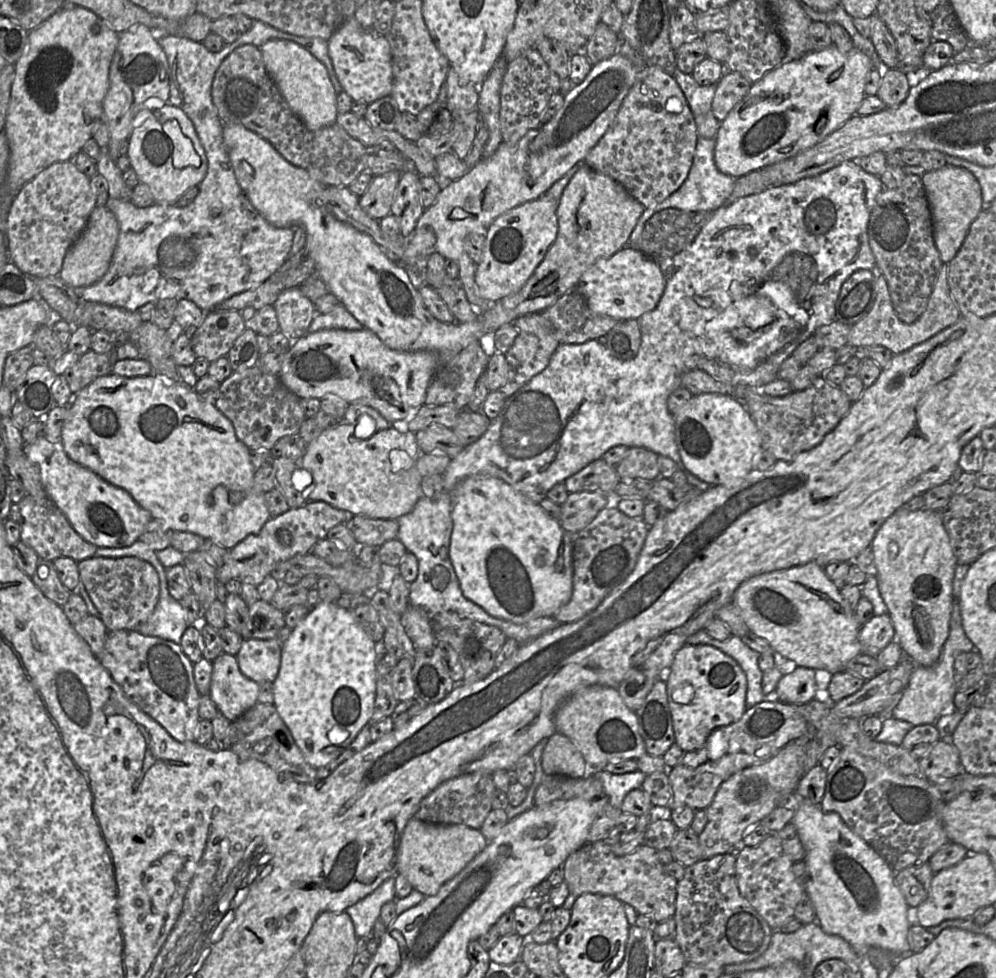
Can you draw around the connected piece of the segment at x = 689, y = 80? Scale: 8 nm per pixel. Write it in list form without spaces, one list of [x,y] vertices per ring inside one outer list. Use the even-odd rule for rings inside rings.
[[[678,68],[672,76],[681,88],[694,117],[712,111],[712,101],[717,84],[702,86],[696,82],[691,74],[683,73]]]

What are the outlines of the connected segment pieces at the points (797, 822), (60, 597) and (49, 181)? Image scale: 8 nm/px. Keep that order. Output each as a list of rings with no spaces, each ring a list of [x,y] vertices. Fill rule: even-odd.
[[[795,798],[795,813],[790,821],[797,830],[798,836],[805,848],[806,855],[804,861],[806,863],[805,891],[810,898],[816,912],[816,922],[827,934],[837,935],[846,940],[856,952],[865,952],[870,947],[879,947],[886,949],[897,955],[906,955],[911,953],[909,944],[909,930],[916,923],[916,909],[910,908],[895,881],[895,871],[868,843],[861,837],[856,835],[842,820],[836,812],[825,812],[819,804],[813,804],[809,801]]]
[[[39,559],[31,580],[45,597],[61,607],[72,593],[61,583],[52,561]]]
[[[72,160],[56,162],[29,180],[15,196],[6,220],[9,261],[30,277],[57,276],[68,249],[83,232],[92,210],[96,207],[96,190]]]

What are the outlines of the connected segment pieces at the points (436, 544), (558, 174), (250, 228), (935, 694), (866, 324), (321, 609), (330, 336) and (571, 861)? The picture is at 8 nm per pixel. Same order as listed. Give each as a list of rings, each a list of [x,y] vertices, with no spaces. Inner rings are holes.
[[[698,136],[693,163],[690,172],[678,190],[672,193],[663,202],[655,207],[646,208],[633,229],[628,244],[654,259],[660,267],[665,278],[665,289],[657,306],[645,312],[638,319],[641,329],[641,345],[636,357],[623,361],[613,356],[610,350],[596,339],[588,340],[581,344],[560,344],[552,355],[549,365],[530,381],[523,385],[516,393],[506,398],[499,415],[490,421],[486,432],[473,444],[467,445],[454,458],[451,459],[447,469],[442,474],[443,487],[436,499],[421,497],[413,510],[397,519],[399,530],[397,539],[403,543],[406,550],[415,555],[418,561],[416,579],[409,584],[409,603],[423,608],[427,613],[441,611],[453,611],[461,617],[476,620],[478,622],[498,627],[507,638],[515,639],[519,644],[527,643],[541,635],[552,631],[560,624],[553,617],[540,617],[523,624],[517,624],[494,618],[477,604],[468,600],[462,594],[457,576],[449,559],[449,546],[452,533],[452,499],[453,491],[465,479],[472,476],[490,476],[500,478],[511,485],[535,503],[545,499],[548,491],[558,483],[563,483],[568,477],[574,475],[592,461],[601,458],[610,448],[617,445],[628,447],[644,447],[674,460],[682,470],[689,484],[694,485],[702,492],[711,485],[692,474],[684,465],[675,439],[675,419],[668,409],[668,398],[671,393],[682,387],[682,375],[690,370],[703,370],[714,379],[732,386],[747,385],[750,387],[762,387],[778,378],[778,371],[782,363],[789,358],[797,347],[811,337],[818,328],[835,321],[836,302],[847,278],[857,270],[865,269],[876,271],[876,261],[868,240],[868,224],[871,211],[876,198],[884,189],[878,176],[865,172],[856,161],[845,161],[840,165],[814,177],[804,178],[796,183],[771,187],[764,191],[749,196],[730,200],[735,187],[735,180],[731,176],[721,173],[714,161],[715,139]]]
[[[617,52],[617,53],[615,53],[614,55],[612,55],[611,57],[609,57],[608,59],[605,59],[605,60],[603,60],[603,61],[601,61],[601,62],[599,62],[599,63],[597,63],[597,64],[595,64],[595,65],[593,65],[592,66],[592,68],[591,68],[591,70],[590,70],[590,72],[589,72],[589,74],[586,76],[586,78],[584,79],[584,81],[582,82],[582,83],[580,83],[580,84],[578,84],[578,85],[576,85],[574,88],[572,88],[572,90],[565,96],[565,98],[564,98],[564,104],[563,104],[563,106],[560,108],[560,110],[556,113],[556,115],[548,122],[548,123],[546,123],[546,124],[544,124],[544,125],[541,125],[540,127],[538,127],[537,129],[532,129],[532,130],[529,130],[516,144],[513,144],[513,145],[508,145],[507,143],[505,143],[505,142],[503,142],[502,141],[502,143],[500,144],[500,146],[498,147],[498,149],[496,150],[496,152],[491,156],[491,157],[488,157],[488,158],[482,158],[481,160],[480,160],[480,162],[478,162],[473,168],[470,168],[461,178],[459,178],[459,179],[457,179],[457,180],[454,180],[454,181],[452,181],[446,188],[444,188],[444,189],[442,189],[440,192],[439,192],[439,194],[438,194],[438,196],[437,196],[437,198],[436,198],[436,200],[435,200],[435,202],[429,207],[429,208],[427,208],[427,209],[425,209],[424,210],[424,212],[423,212],[423,214],[420,216],[420,218],[418,219],[418,221],[417,221],[417,224],[416,224],[416,227],[415,227],[415,229],[407,236],[407,237],[405,237],[406,238],[406,250],[405,250],[405,252],[404,252],[404,256],[403,256],[403,259],[402,259],[402,263],[399,263],[399,264],[401,264],[401,265],[403,265],[404,267],[405,267],[405,269],[407,270],[407,273],[408,273],[408,275],[409,275],[409,278],[410,278],[410,272],[411,271],[421,271],[422,270],[422,268],[424,268],[424,270],[425,270],[425,267],[426,267],[426,260],[427,260],[427,258],[431,255],[431,254],[433,254],[433,253],[439,253],[439,254],[441,254],[445,259],[446,258],[449,258],[449,259],[452,259],[452,260],[454,260],[457,264],[458,264],[458,266],[459,266],[459,280],[461,281],[461,285],[462,285],[462,287],[463,287],[463,289],[464,289],[464,291],[465,291],[465,293],[466,293],[466,297],[467,297],[467,299],[468,299],[468,301],[472,304],[472,306],[474,307],[474,308],[476,308],[476,310],[478,311],[478,312],[483,312],[483,311],[485,311],[488,307],[489,307],[489,305],[490,305],[490,303],[495,303],[495,302],[489,302],[489,301],[487,301],[487,300],[485,300],[485,299],[483,299],[481,296],[480,296],[480,294],[479,294],[479,289],[478,289],[478,286],[477,286],[477,284],[476,284],[476,282],[475,282],[475,273],[476,273],[476,268],[477,268],[477,264],[475,264],[474,262],[473,262],[473,260],[469,257],[469,255],[468,255],[468,253],[466,252],[466,250],[465,250],[465,247],[464,247],[464,240],[465,240],[465,238],[466,238],[466,236],[468,235],[468,234],[470,234],[471,232],[477,232],[477,233],[487,233],[487,230],[488,230],[488,227],[491,225],[491,223],[498,217],[498,216],[500,216],[501,214],[503,214],[503,213],[505,213],[506,211],[508,211],[508,210],[510,210],[510,209],[512,209],[512,208],[514,208],[514,207],[516,207],[516,206],[518,206],[518,205],[520,205],[520,204],[523,204],[523,203],[525,203],[525,202],[528,202],[528,201],[531,201],[531,200],[535,200],[535,199],[538,199],[538,198],[540,198],[541,196],[543,196],[546,192],[547,192],[547,190],[557,181],[557,180],[559,180],[568,170],[570,170],[577,162],[584,162],[584,159],[585,159],[585,157],[586,157],[586,155],[587,155],[587,153],[599,142],[599,140],[602,138],[602,136],[606,133],[606,131],[608,130],[608,128],[610,127],[610,125],[612,124],[612,122],[613,122],[613,120],[614,120],[614,118],[615,118],[615,116],[617,115],[617,113],[618,113],[618,111],[619,111],[619,109],[620,109],[620,107],[621,107],[621,105],[622,105],[622,102],[623,102],[623,100],[625,99],[625,97],[627,96],[627,94],[628,94],[628,92],[630,91],[630,89],[632,88],[632,86],[634,85],[634,83],[635,83],[635,81],[636,81],[636,79],[637,79],[637,74],[638,74],[638,69],[631,63],[631,61],[630,60],[628,60],[626,57],[624,57],[623,55],[621,55],[619,52]]]
[[[254,20],[253,26],[231,44],[212,53],[202,42],[185,37],[159,35],[153,32],[166,54],[169,64],[169,102],[180,108],[192,121],[208,161],[207,173],[199,184],[196,198],[185,207],[172,204],[154,203],[140,208],[131,201],[108,198],[105,206],[115,215],[119,224],[119,235],[111,264],[105,275],[96,283],[75,289],[85,301],[96,302],[124,308],[134,312],[146,303],[156,303],[160,299],[187,299],[194,302],[204,312],[217,308],[226,299],[241,292],[254,289],[265,282],[285,262],[290,252],[294,227],[277,228],[268,223],[253,207],[241,189],[231,165],[223,139],[223,123],[213,104],[211,89],[217,69],[222,61],[237,47],[252,44],[260,47],[271,39],[293,41],[317,58],[327,69],[336,94],[343,90],[336,76],[333,63],[328,54],[328,41],[321,38],[307,38],[277,30],[261,21]]]
[[[957,564],[953,579],[953,610],[950,618],[949,636],[943,646],[939,660],[929,667],[916,667],[912,673],[909,683],[903,691],[903,695],[892,712],[892,717],[911,723],[913,726],[934,724],[942,716],[946,708],[953,708],[954,697],[957,693],[955,681],[954,662],[956,657],[962,653],[969,653],[973,650],[974,644],[967,637],[963,625],[960,610],[960,593],[964,578],[970,565]]]
[[[946,263],[941,266],[925,311],[911,324],[905,324],[898,318],[892,305],[887,281],[882,274],[876,271],[876,298],[874,304],[865,317],[851,326],[848,344],[855,347],[883,346],[894,355],[900,354],[955,324],[960,317],[961,313],[949,289],[948,265]]]
[[[320,601],[309,613],[299,622],[292,630],[288,640],[282,644],[281,664],[278,675],[272,683],[274,694],[274,703],[279,716],[288,727],[296,745],[302,752],[305,760],[315,769],[326,766],[332,760],[336,759],[343,750],[348,747],[355,739],[360,730],[369,724],[373,713],[375,695],[376,695],[376,663],[377,663],[377,647],[379,654],[383,655],[384,650],[380,644],[375,643],[356,622],[348,609],[338,606],[335,602]]]
[[[366,328],[356,331],[329,329],[307,333],[293,341],[286,352],[278,376],[283,385],[299,398],[320,400],[325,396],[338,396],[348,404],[370,406],[393,423],[406,422],[424,404],[427,389],[438,370],[439,356],[434,352],[392,350]]]
[[[603,840],[586,843],[568,856],[563,869],[564,881],[577,897],[584,893],[613,896],[658,923],[674,916],[678,881],[664,871],[657,850],[648,845],[642,844],[627,855],[617,856]]]

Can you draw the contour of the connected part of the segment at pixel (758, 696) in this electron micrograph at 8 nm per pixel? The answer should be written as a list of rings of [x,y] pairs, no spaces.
[[[699,630],[687,638],[686,644],[713,646],[733,658],[740,665],[747,678],[747,709],[766,700],[766,695],[762,691],[763,672],[758,665],[760,654],[744,644],[741,638],[730,636],[727,640],[719,641],[709,636],[705,630]]]

